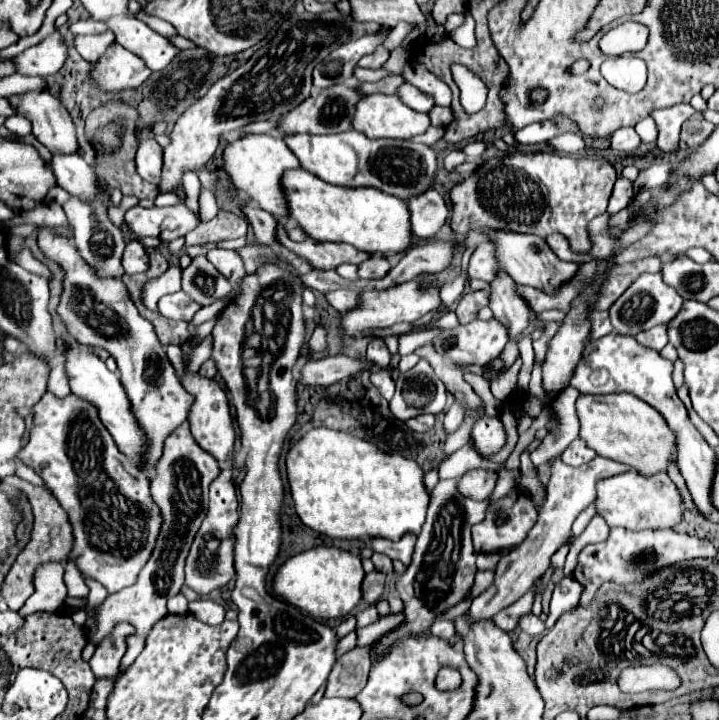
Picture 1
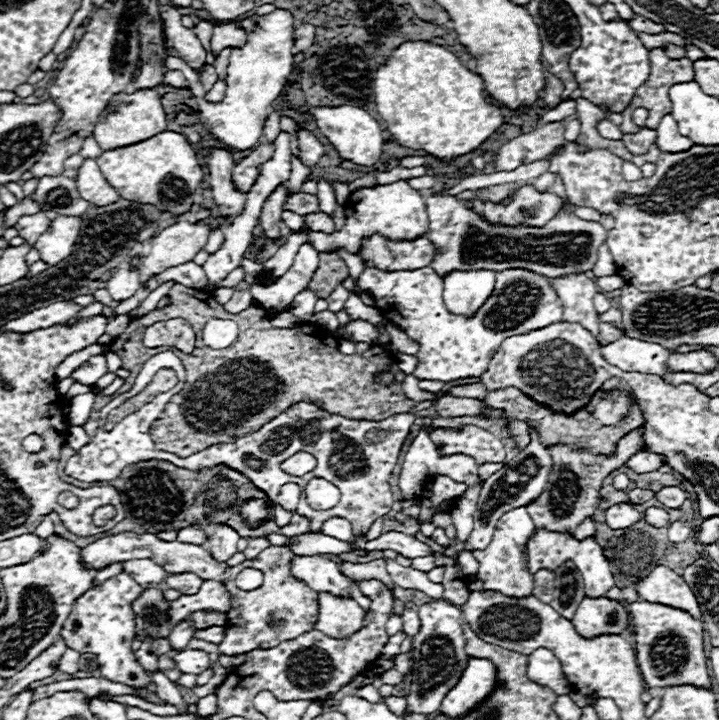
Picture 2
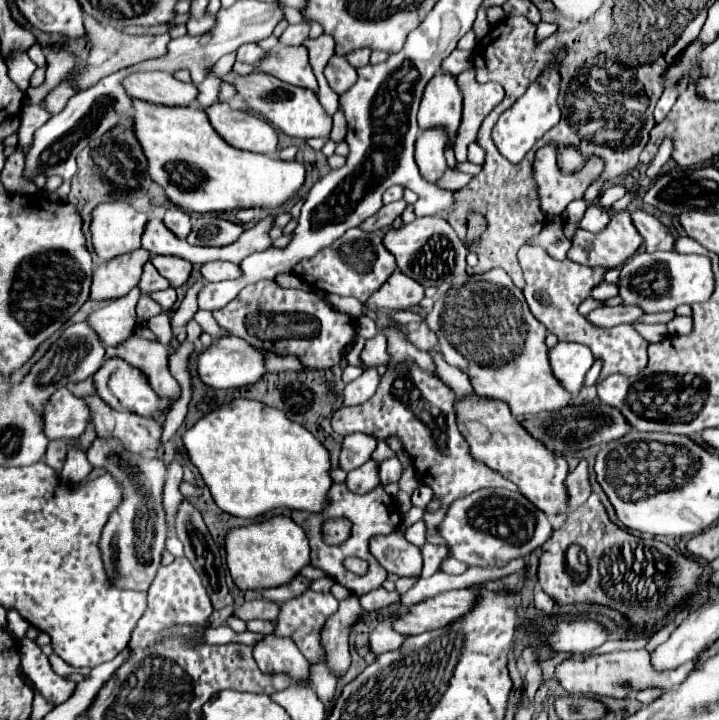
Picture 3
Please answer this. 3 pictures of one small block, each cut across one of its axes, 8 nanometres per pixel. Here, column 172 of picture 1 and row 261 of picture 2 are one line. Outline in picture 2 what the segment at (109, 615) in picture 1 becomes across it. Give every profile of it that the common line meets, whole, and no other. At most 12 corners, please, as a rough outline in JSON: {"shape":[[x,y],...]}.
{"shape":[[426,196],[430,268],[594,268],[606,230],[562,208],[546,226],[488,222]]}

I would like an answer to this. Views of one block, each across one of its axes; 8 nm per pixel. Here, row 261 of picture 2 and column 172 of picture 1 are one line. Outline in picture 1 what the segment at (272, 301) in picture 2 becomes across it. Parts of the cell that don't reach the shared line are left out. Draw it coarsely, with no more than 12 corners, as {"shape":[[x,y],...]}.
{"shape":[[182,290],[158,302],[162,316],[192,322],[196,306]]}

